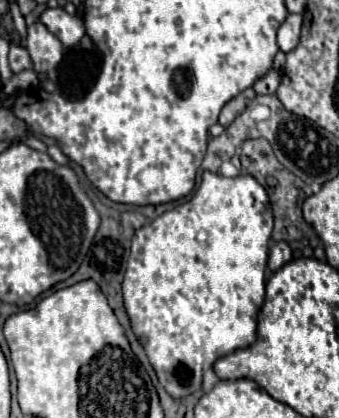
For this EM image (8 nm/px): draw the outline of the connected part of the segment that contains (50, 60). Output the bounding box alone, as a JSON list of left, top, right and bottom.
[26,21,64,73]

